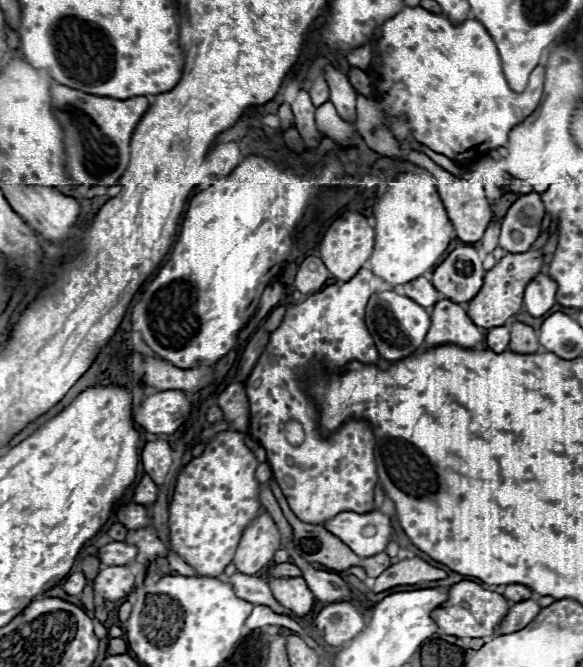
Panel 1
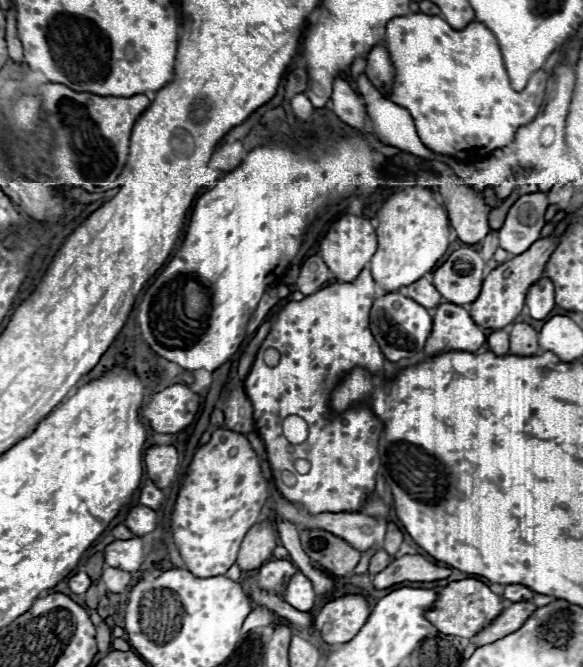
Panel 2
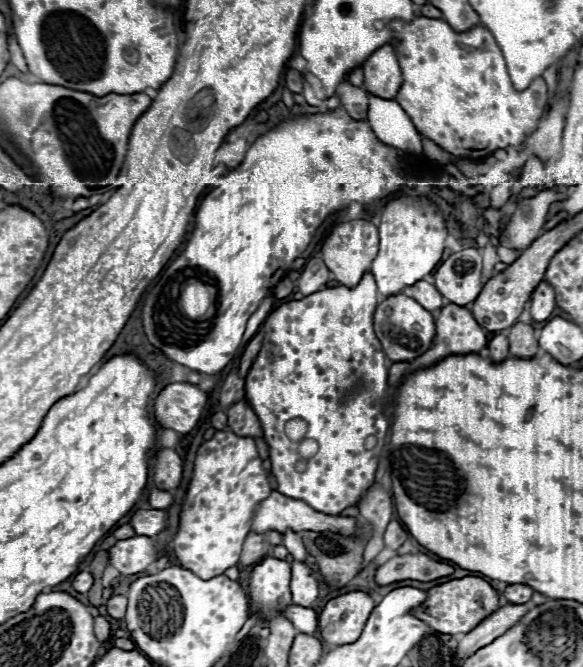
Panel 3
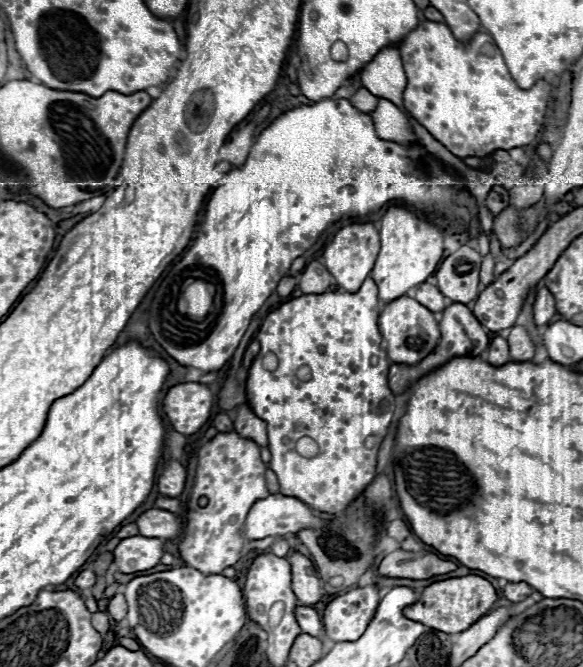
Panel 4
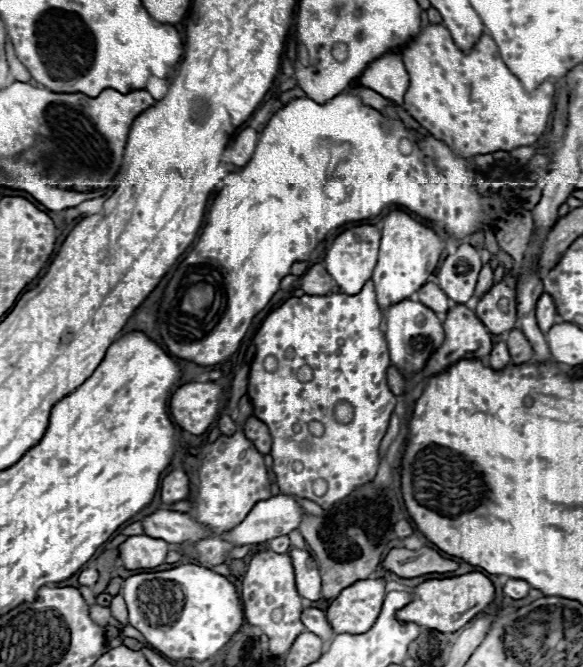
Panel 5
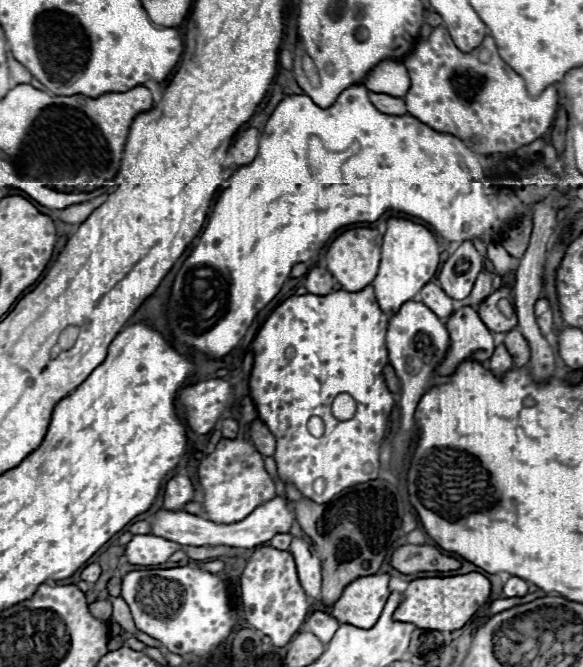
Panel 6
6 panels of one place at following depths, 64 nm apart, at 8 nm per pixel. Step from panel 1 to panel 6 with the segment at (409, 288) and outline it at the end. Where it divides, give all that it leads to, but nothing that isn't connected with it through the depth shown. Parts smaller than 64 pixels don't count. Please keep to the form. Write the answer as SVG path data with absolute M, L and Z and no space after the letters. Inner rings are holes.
M428 282L428 284L418 292L418 296L416 296L414 300L426 304L426 306L428 306L432 312L436 312L440 318L448 318L448 316L454 312L454 308L452 308L452 298L446 296L446 292L444 292L440 286L436 286L434 282Z

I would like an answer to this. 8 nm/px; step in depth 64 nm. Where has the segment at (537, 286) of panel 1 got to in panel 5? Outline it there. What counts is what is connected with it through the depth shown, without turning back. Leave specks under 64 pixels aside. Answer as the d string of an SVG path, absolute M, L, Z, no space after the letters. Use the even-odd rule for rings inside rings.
M544 292L536 304L536 320L542 332L550 330L554 326L554 318L556 318L556 308L554 308L554 300L548 292Z

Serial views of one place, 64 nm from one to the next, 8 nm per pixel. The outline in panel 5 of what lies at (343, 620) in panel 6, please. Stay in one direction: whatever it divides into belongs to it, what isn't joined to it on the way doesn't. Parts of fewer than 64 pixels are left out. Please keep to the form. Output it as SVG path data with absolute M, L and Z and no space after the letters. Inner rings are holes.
M360 580L334 598L326 610L326 618L334 634L362 634L378 618L384 602L384 580Z

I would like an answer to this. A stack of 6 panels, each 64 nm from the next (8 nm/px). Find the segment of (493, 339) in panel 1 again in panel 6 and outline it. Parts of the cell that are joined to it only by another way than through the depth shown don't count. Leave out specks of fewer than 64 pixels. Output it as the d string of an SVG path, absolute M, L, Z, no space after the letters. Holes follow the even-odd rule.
M500 344L500 346L496 346L496 350L494 350L494 354L492 354L492 358L490 358L490 370L496 374L496 376L502 376L502 374L506 374L508 370L512 370L512 358L510 358L510 354L508 354L508 350L504 348L504 344Z

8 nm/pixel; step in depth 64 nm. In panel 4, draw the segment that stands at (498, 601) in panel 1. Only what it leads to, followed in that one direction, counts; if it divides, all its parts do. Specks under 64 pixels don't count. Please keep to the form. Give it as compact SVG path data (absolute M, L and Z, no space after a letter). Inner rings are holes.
M462 576L462 578L450 578L442 582L434 582L428 588L422 590L422 598L404 610L404 614L410 620L422 622L424 626L430 626L434 630L440 630L444 634L454 634L468 630L478 618L482 618L498 600L498 594L494 586L480 578L480 576Z

